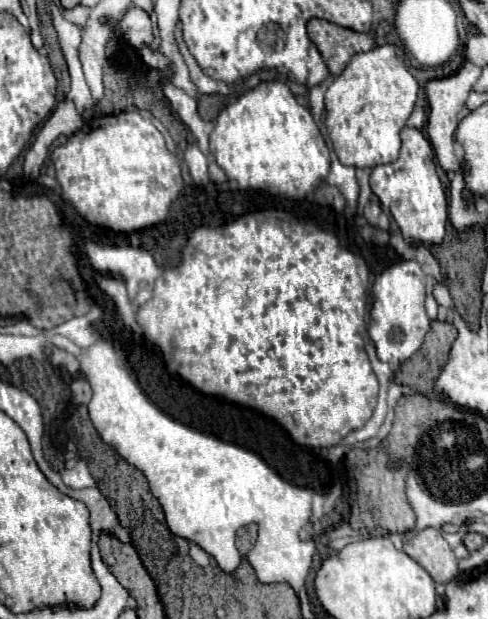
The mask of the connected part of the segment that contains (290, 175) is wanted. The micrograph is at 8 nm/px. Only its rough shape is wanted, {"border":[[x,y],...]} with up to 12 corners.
{"border":[[261,82],[211,152],[241,190],[305,198],[329,174],[309,108]]}

